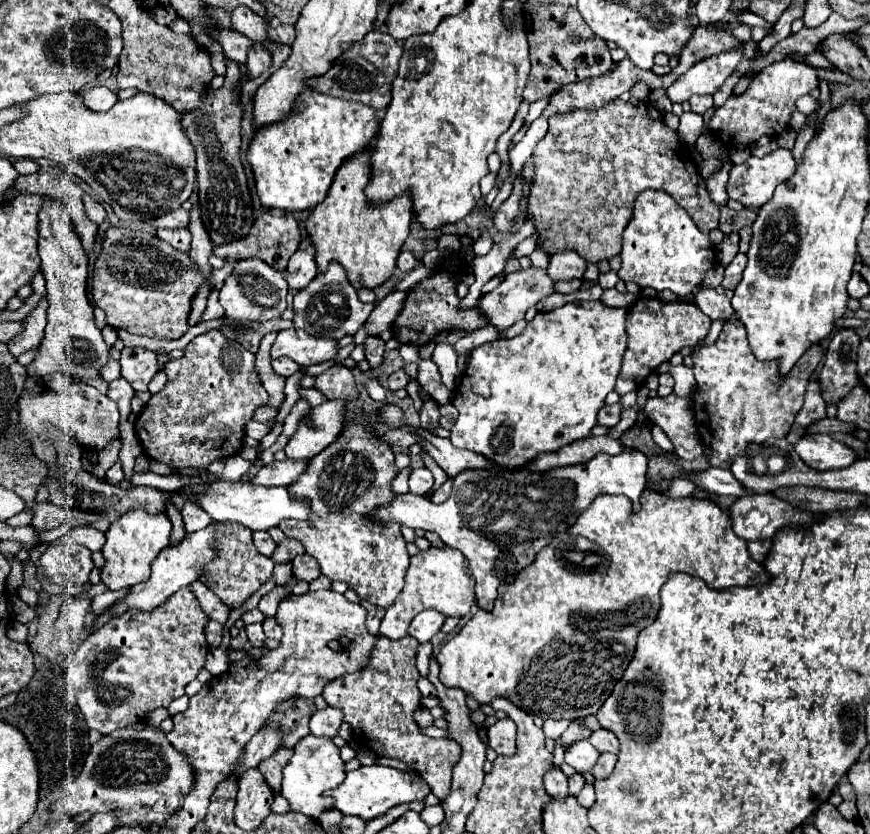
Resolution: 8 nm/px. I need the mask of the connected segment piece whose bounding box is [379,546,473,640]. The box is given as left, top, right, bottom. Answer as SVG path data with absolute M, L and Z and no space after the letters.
M429 548L425 552L419 552L417 556L411 556L409 570L405 574L405 588L395 598L395 602L385 610L385 616L381 620L381 634L397 640L407 634L409 622L421 612L435 608L445 616L465 616L469 608L473 606L473 590L471 590L471 574L467 570L467 558L459 554L459 550L451 548Z

